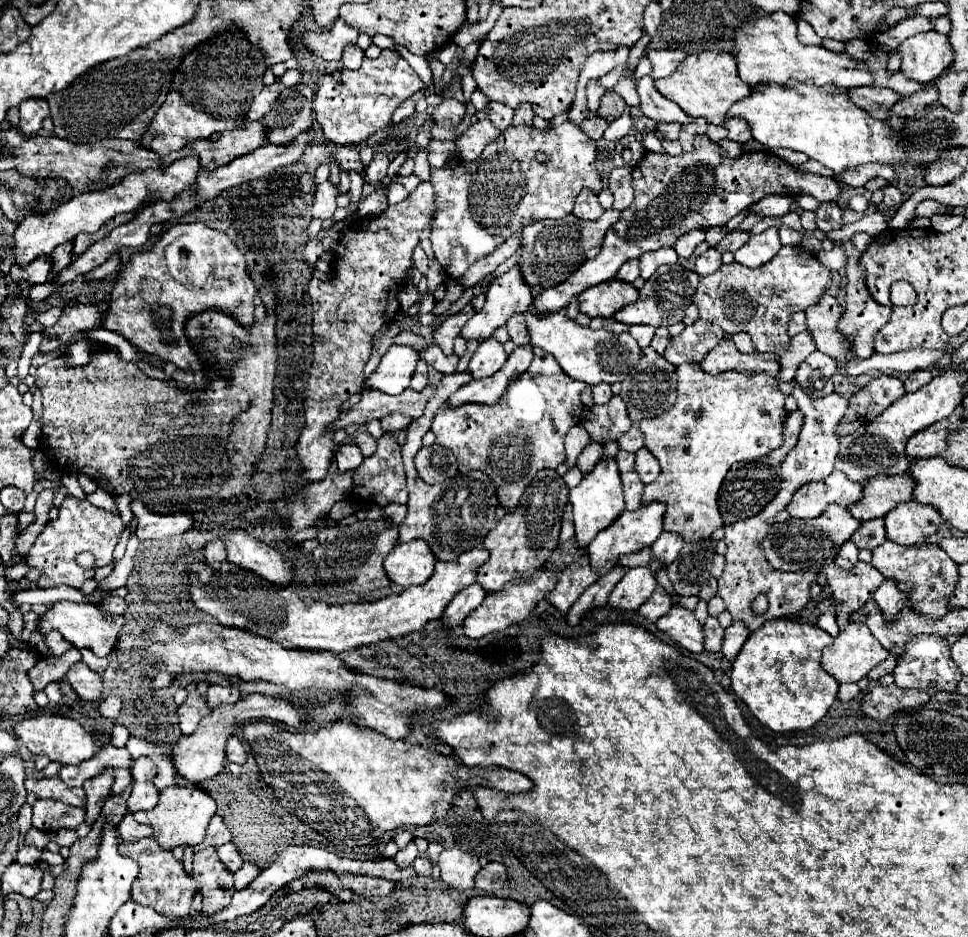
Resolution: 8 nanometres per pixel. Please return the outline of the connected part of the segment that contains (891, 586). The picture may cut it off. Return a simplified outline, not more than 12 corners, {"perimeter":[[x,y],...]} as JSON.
{"perimeter":[[891,580],[873,594],[873,600],[891,620],[907,606],[907,594]]}

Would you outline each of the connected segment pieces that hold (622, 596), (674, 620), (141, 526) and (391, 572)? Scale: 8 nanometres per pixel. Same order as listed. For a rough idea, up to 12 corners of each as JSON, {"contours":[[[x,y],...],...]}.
{"contours":[[[629,568],[609,606],[637,610],[655,590],[649,568]],[[681,604],[657,620],[683,648],[703,652],[703,626]],[[131,502],[139,540],[157,540],[193,528],[187,514],[155,514]],[[419,538],[397,544],[383,566],[395,584],[427,582],[437,558]]]}

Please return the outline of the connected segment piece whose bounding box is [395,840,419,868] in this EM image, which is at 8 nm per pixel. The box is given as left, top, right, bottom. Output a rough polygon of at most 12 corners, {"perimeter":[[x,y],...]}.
{"perimeter":[[411,840],[397,852],[395,862],[405,868],[411,866],[419,850]]}

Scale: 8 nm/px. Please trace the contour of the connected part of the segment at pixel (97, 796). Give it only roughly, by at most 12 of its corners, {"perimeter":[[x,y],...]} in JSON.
{"perimeter":[[113,770],[85,780],[87,816],[93,824],[111,794]]}

